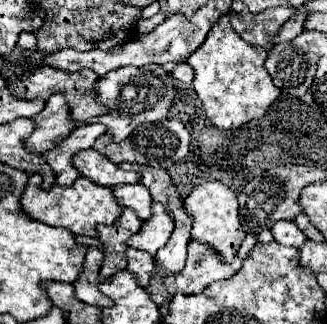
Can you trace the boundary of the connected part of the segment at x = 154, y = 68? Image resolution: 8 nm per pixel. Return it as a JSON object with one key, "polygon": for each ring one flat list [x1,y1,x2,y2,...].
{"polygon":[[145,64,141,68,123,66,111,70,95,82,93,90,95,90,95,100,107,108,107,114,97,116,91,122,103,124,107,128,107,134,111,134,115,142,125,140,143,122,161,122,163,118,167,118,169,106,173,104,175,98,173,78,163,66,157,64]]}

